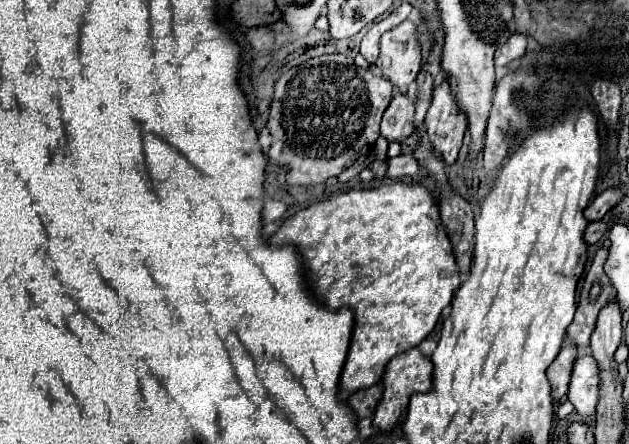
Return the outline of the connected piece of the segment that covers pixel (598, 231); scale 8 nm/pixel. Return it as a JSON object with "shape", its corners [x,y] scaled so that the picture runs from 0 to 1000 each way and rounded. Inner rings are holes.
{"shape":[[[943,498],[943,502],[936,502],[936,507],[930,511],[927,538],[930,538],[933,552],[946,552],[949,543],[959,538],[962,520],[965,520],[965,502],[962,502],[962,498]]]}

